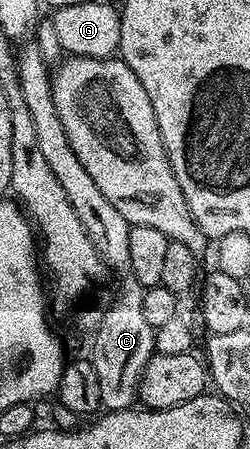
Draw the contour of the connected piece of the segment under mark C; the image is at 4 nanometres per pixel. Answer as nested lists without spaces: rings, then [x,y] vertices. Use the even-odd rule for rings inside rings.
[[[30,46],[18,53],[19,81],[21,94],[25,94],[25,106],[29,106],[29,114],[33,114],[33,126],[41,150],[53,174],[65,190],[77,218],[81,218],[81,226],[85,226],[85,234],[93,242],[99,257],[107,263],[112,273],[119,275],[119,285],[115,288],[115,301],[106,305],[103,318],[94,329],[95,345],[91,348],[89,359],[93,370],[97,370],[97,383],[101,385],[101,405],[113,412],[122,412],[136,403],[141,391],[143,373],[147,363],[156,355],[155,331],[145,319],[141,310],[141,302],[145,289],[137,278],[133,278],[129,266],[129,230],[130,222],[119,211],[113,210],[113,202],[97,190],[97,182],[89,178],[89,170],[81,166],[81,158],[73,154],[73,146],[67,144],[65,126],[57,118],[56,107],[53,106],[49,61],[41,54],[38,46]],[[48,68],[48,72],[47,72]]]

